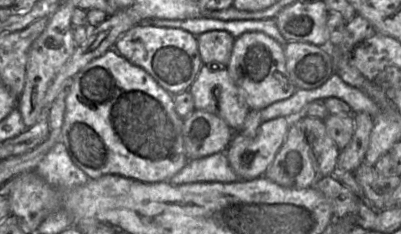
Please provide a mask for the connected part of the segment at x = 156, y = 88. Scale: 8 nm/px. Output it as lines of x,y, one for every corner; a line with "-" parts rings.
112,48
73,77
59,140
65,145
73,162
90,179
116,174
146,183
169,181
188,162
182,133
183,120
176,112
174,96
144,69
130,63

